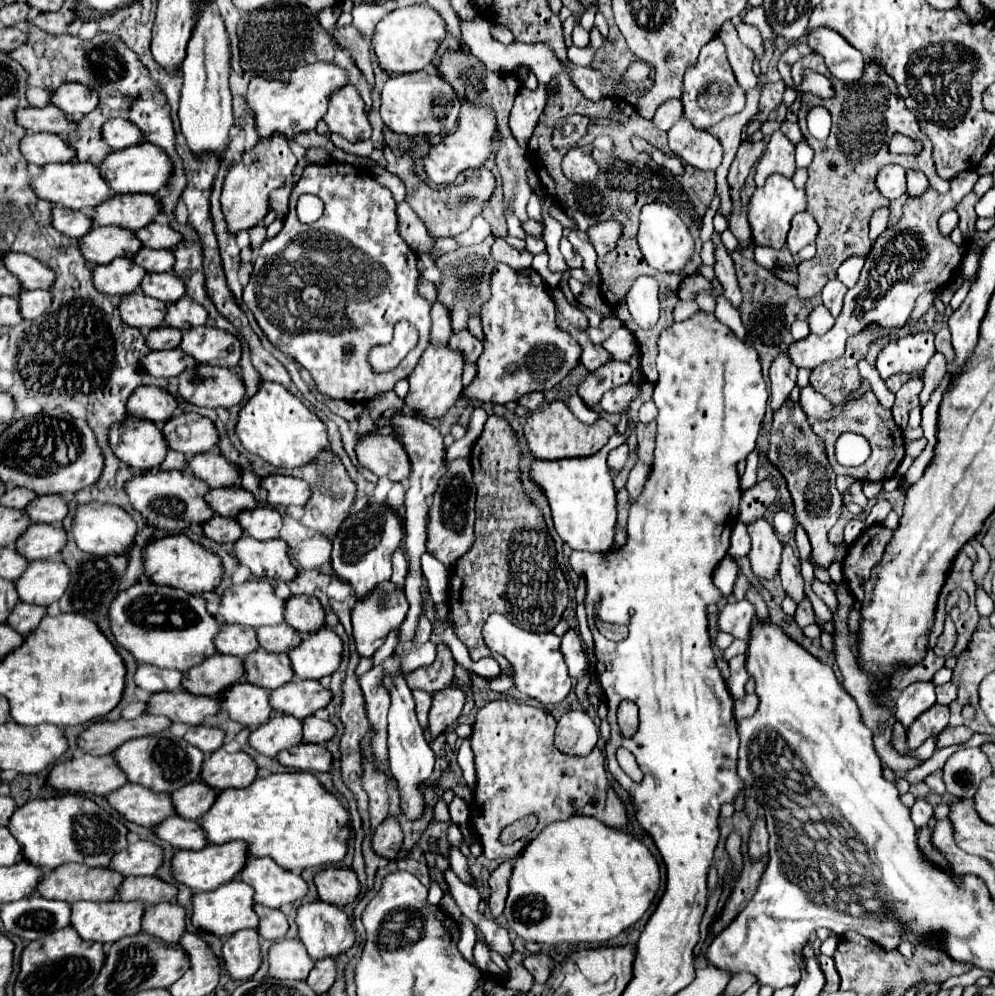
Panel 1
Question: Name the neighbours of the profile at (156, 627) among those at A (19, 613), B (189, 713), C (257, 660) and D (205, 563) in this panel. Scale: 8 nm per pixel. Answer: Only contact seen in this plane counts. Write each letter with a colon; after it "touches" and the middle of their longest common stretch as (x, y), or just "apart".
A: apart
B: apart
C: apart
D: touches (171, 586)

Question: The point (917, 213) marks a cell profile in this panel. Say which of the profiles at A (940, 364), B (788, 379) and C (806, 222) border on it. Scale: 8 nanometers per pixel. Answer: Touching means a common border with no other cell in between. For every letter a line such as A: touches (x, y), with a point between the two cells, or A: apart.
A: apart
B: touches (790, 359)
C: apart

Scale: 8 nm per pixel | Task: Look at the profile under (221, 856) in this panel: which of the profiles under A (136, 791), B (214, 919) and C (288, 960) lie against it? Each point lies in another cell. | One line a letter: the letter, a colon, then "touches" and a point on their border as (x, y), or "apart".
A: apart
B: touches (217, 888)
C: apart

